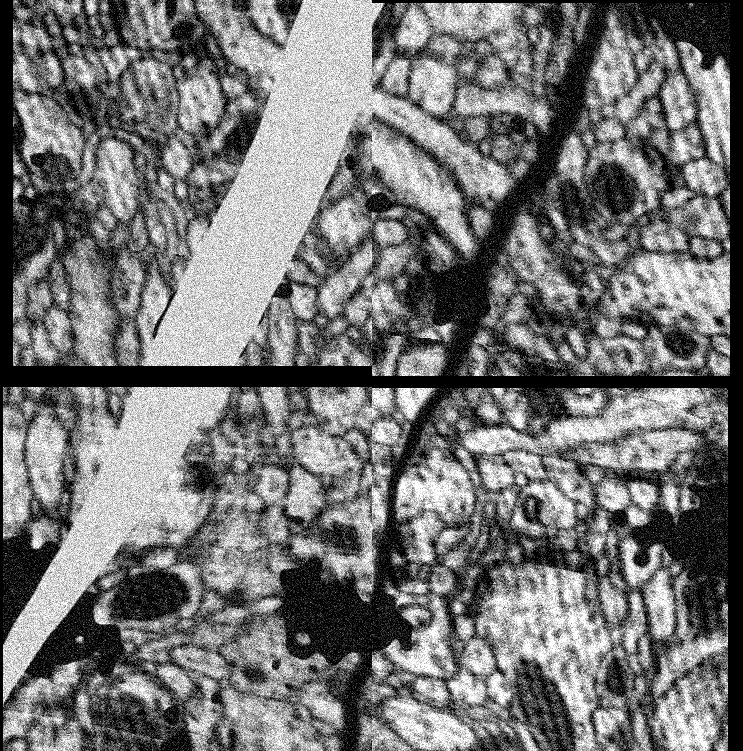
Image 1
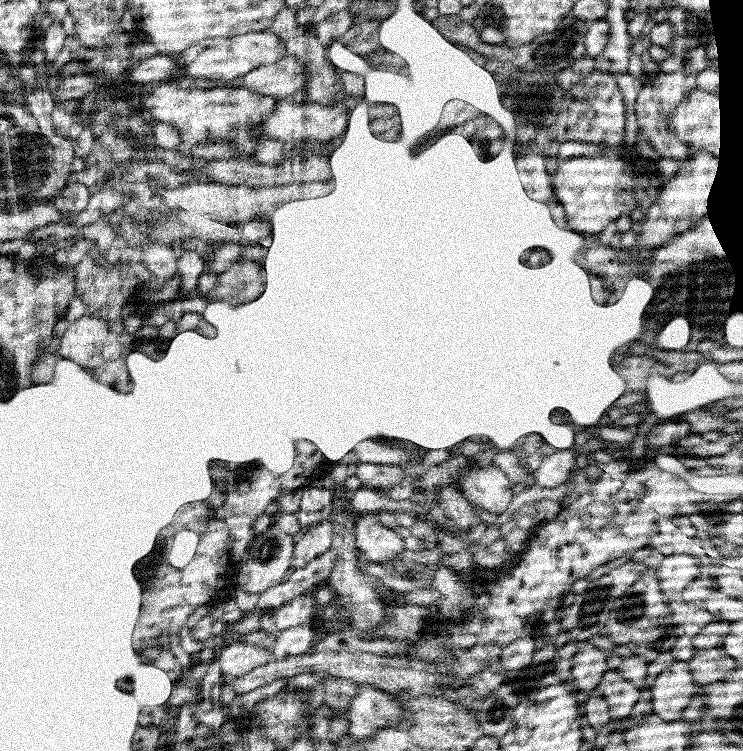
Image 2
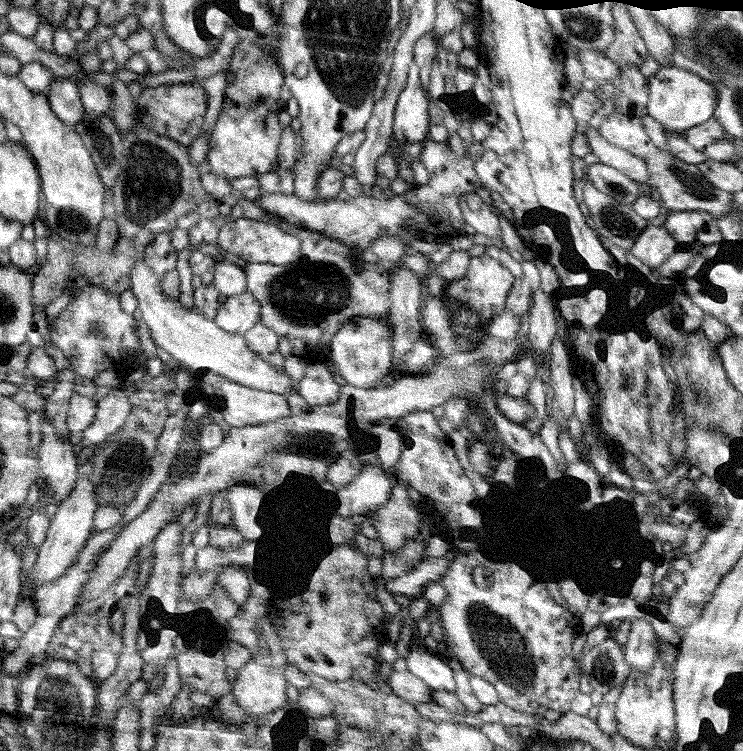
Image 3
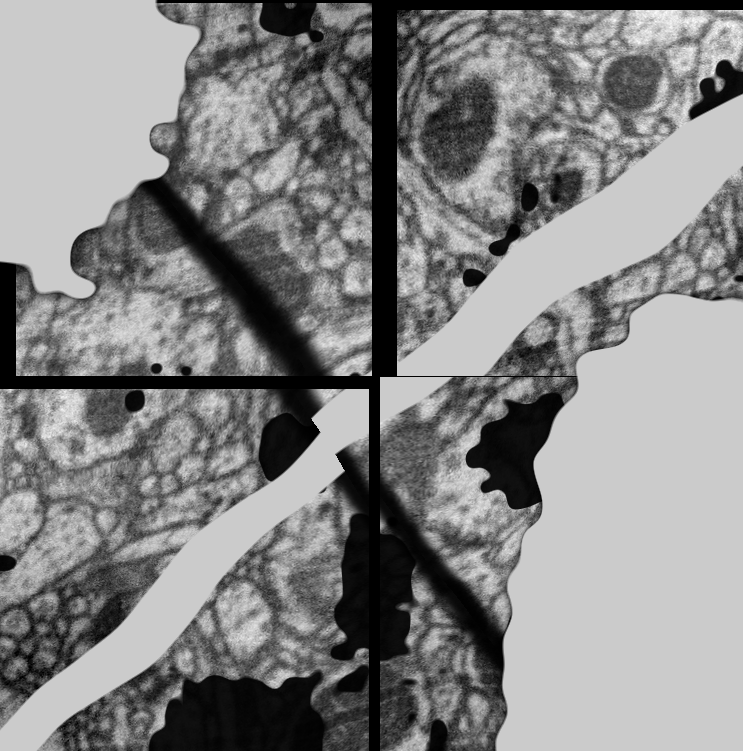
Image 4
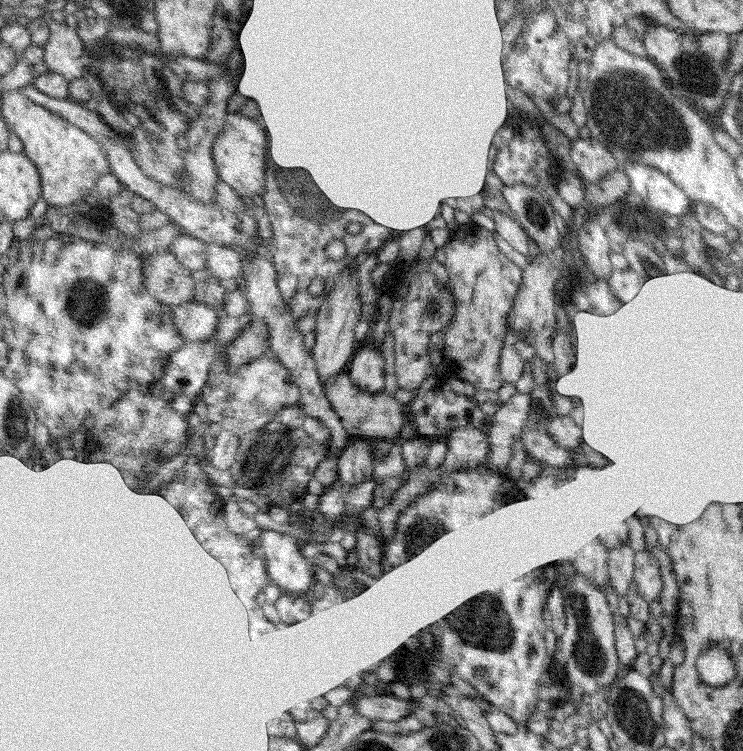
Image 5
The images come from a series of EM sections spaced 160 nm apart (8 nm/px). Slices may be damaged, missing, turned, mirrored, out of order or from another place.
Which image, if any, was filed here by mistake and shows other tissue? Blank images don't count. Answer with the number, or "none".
none

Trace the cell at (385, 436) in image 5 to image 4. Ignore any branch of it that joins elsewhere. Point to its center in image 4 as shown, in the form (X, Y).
(350, 330)

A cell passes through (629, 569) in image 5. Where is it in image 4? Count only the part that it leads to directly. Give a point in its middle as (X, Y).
(682, 270)

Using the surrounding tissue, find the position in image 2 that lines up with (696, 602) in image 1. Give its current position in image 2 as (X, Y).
(213, 719)

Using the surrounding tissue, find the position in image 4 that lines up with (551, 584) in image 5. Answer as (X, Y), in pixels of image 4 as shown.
(543, 186)

